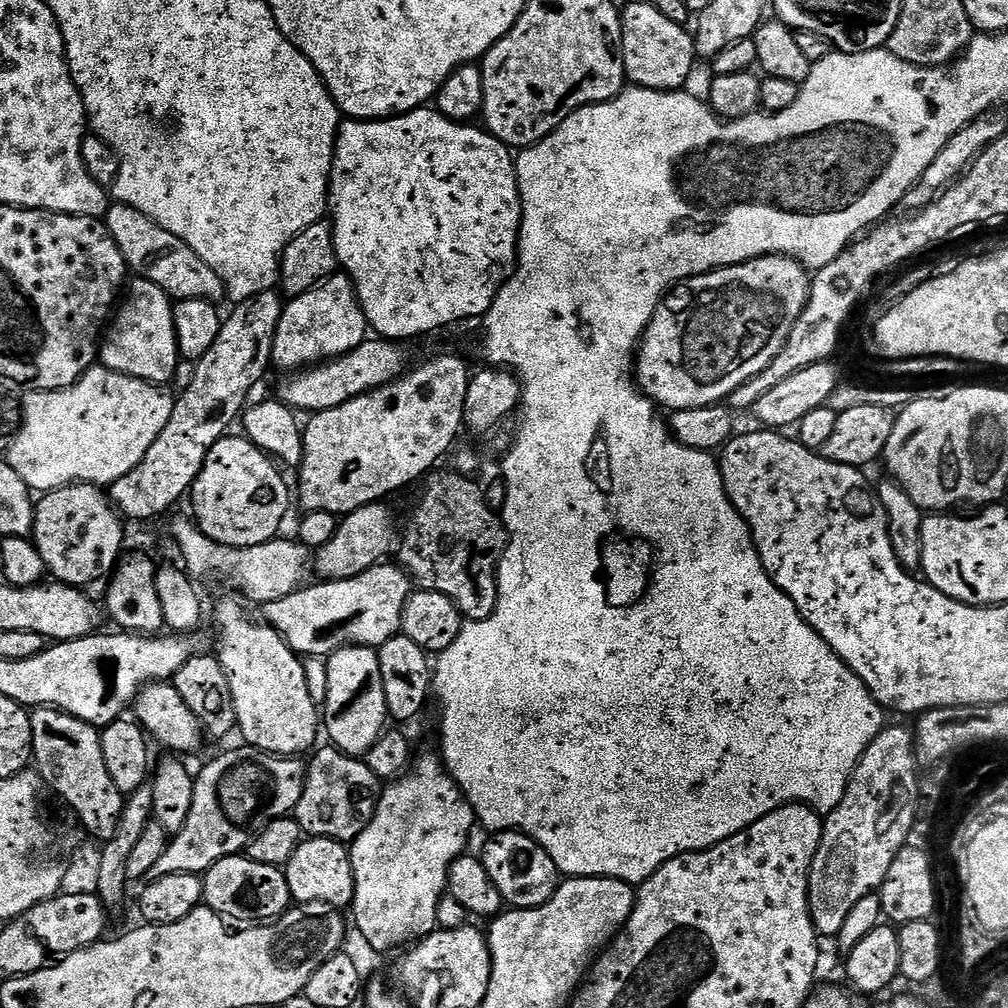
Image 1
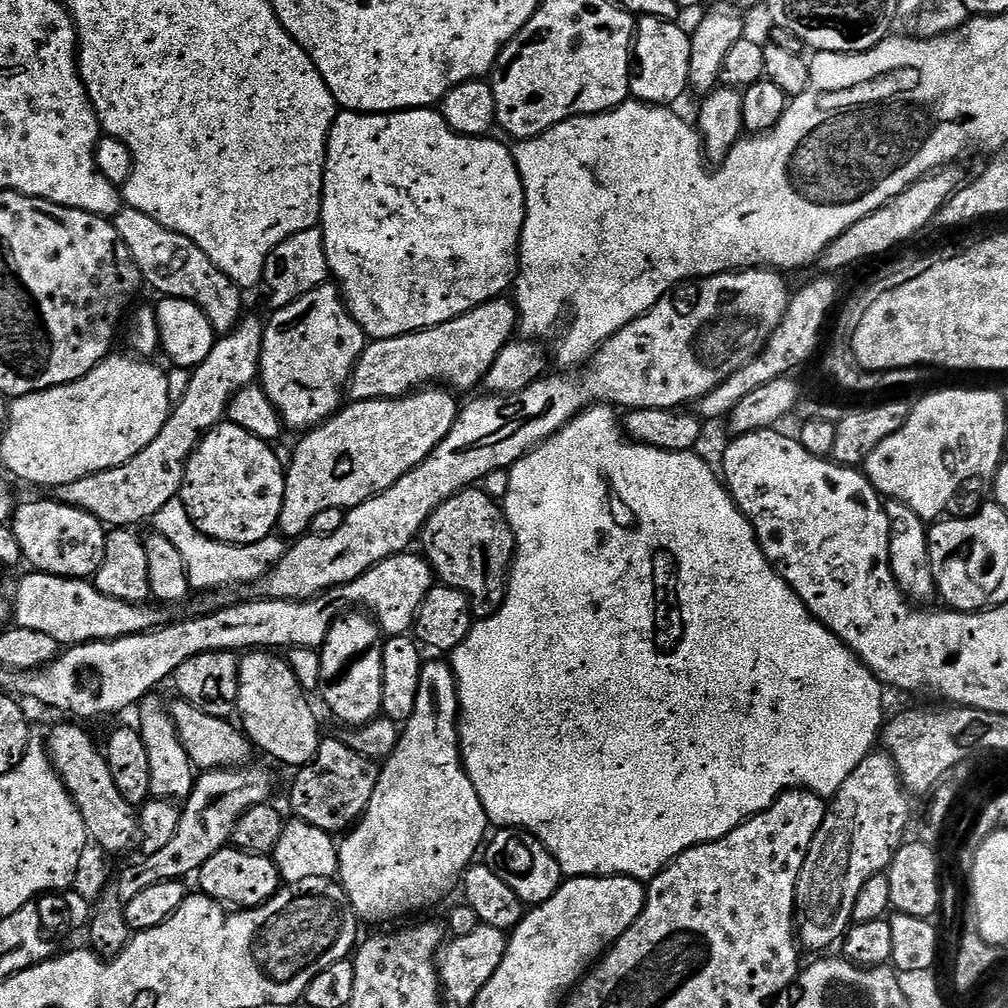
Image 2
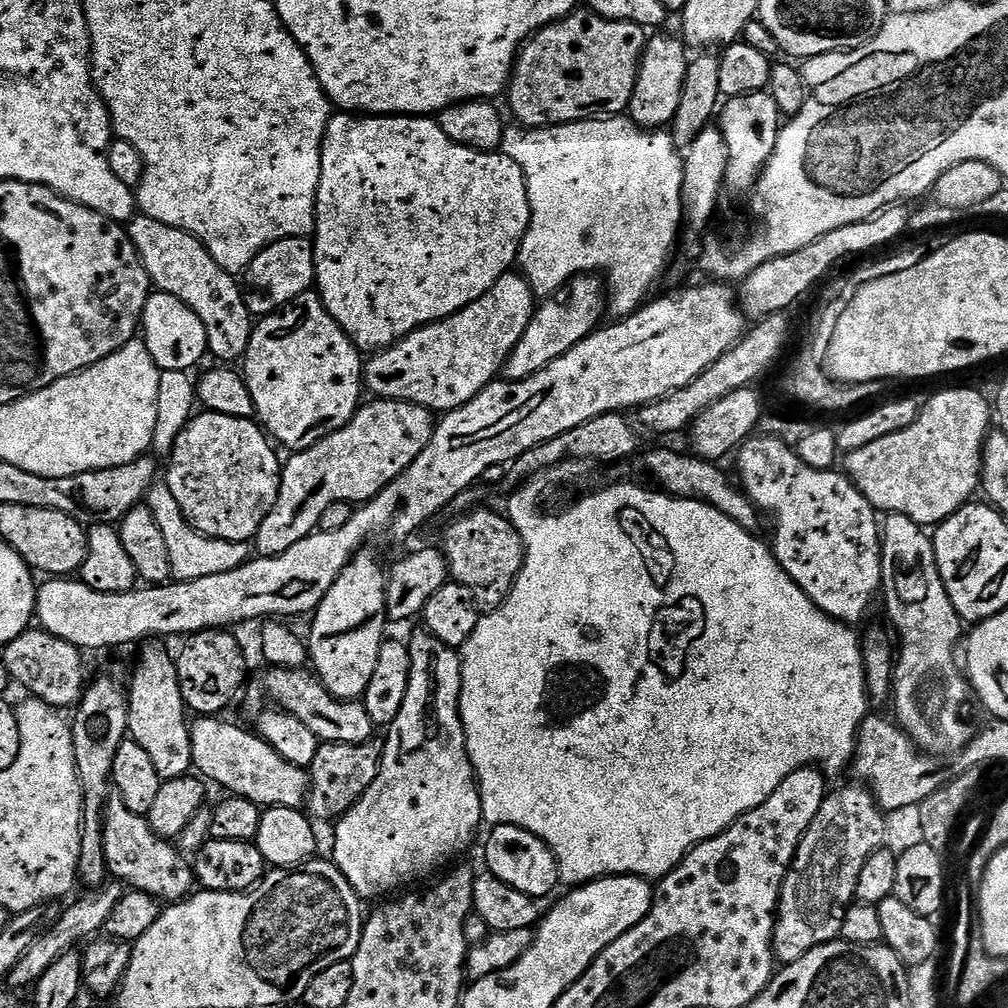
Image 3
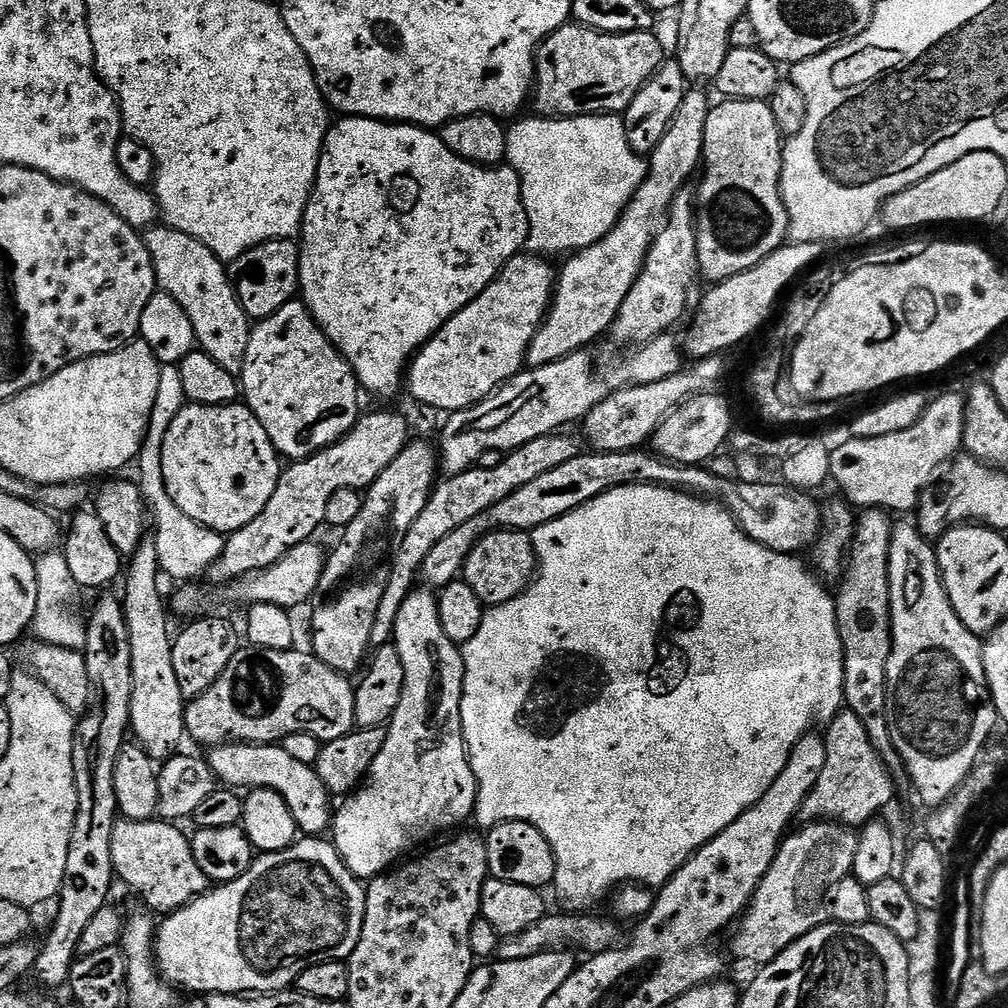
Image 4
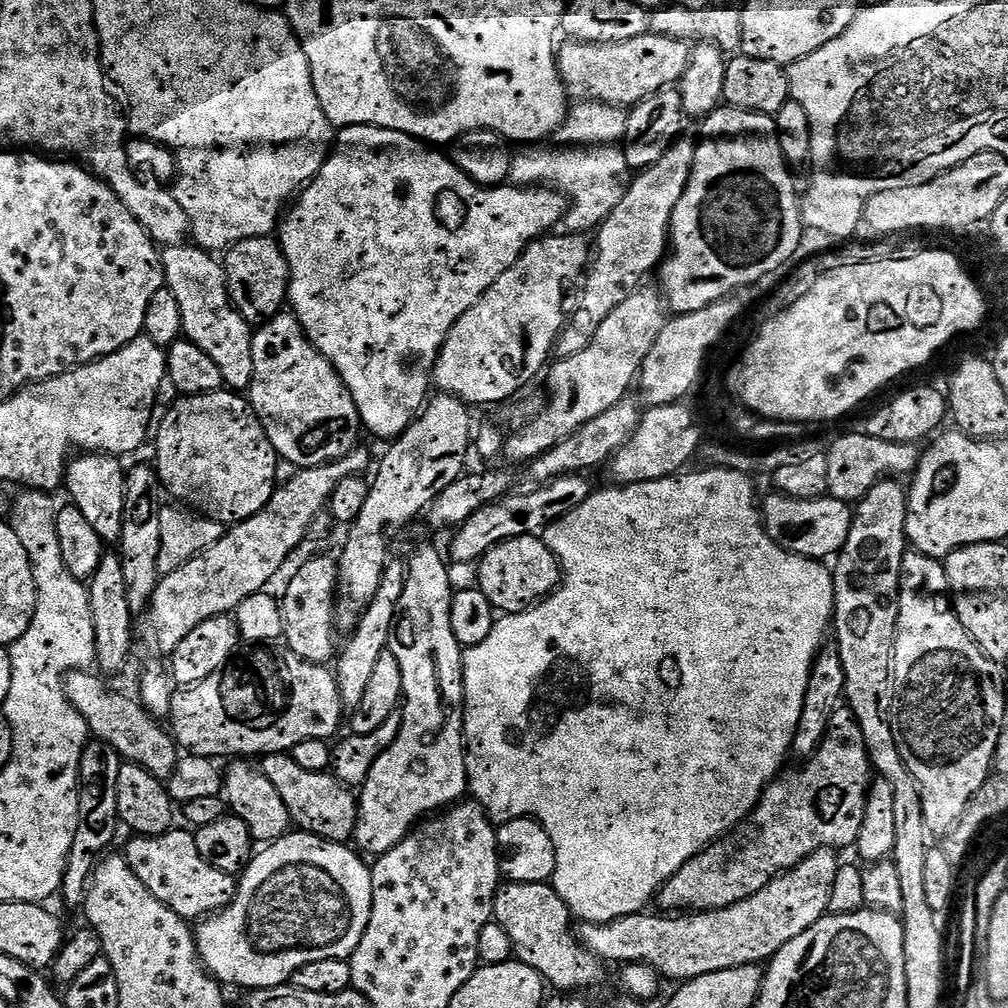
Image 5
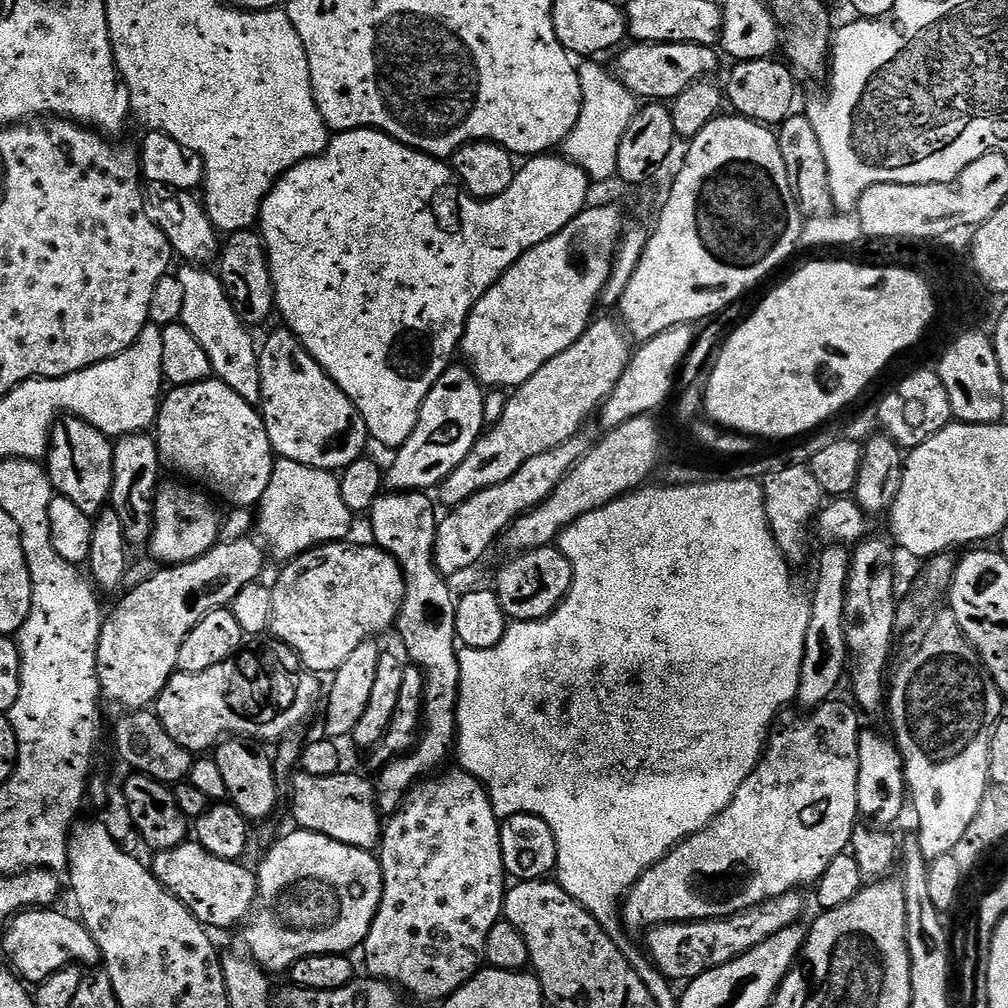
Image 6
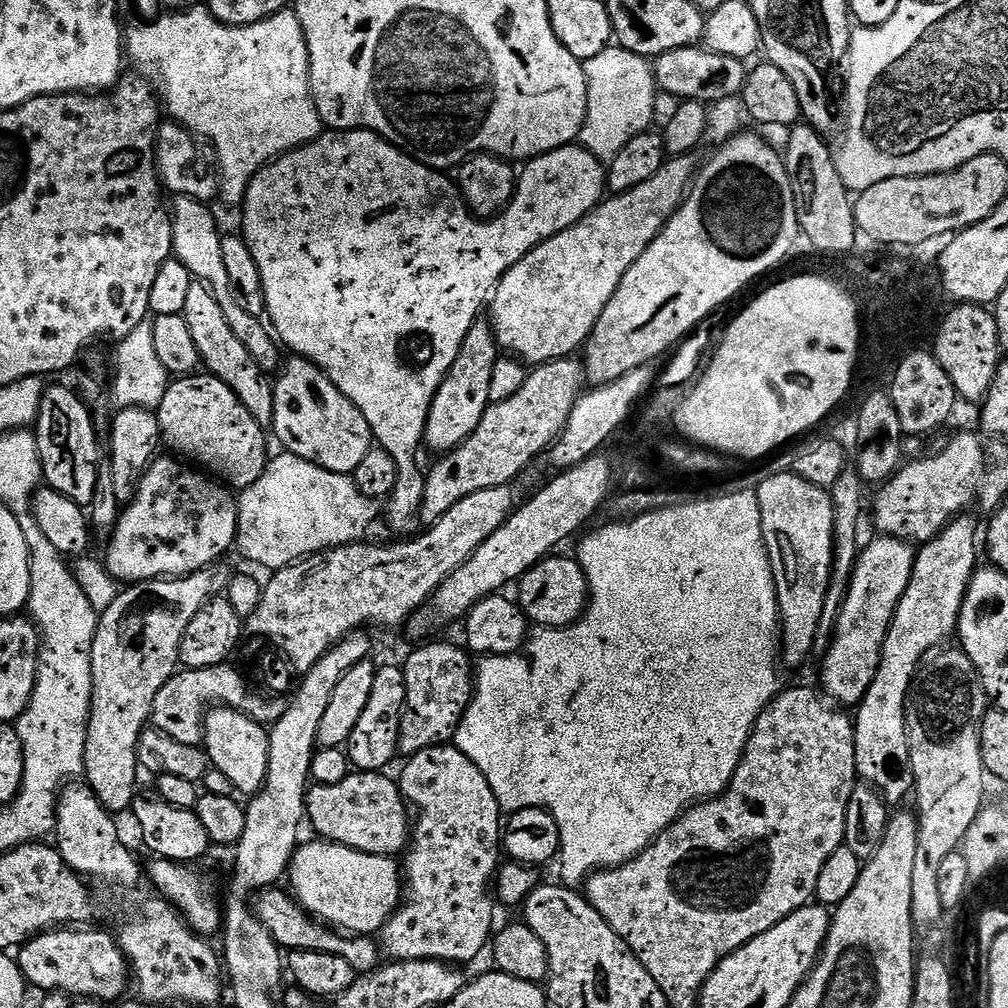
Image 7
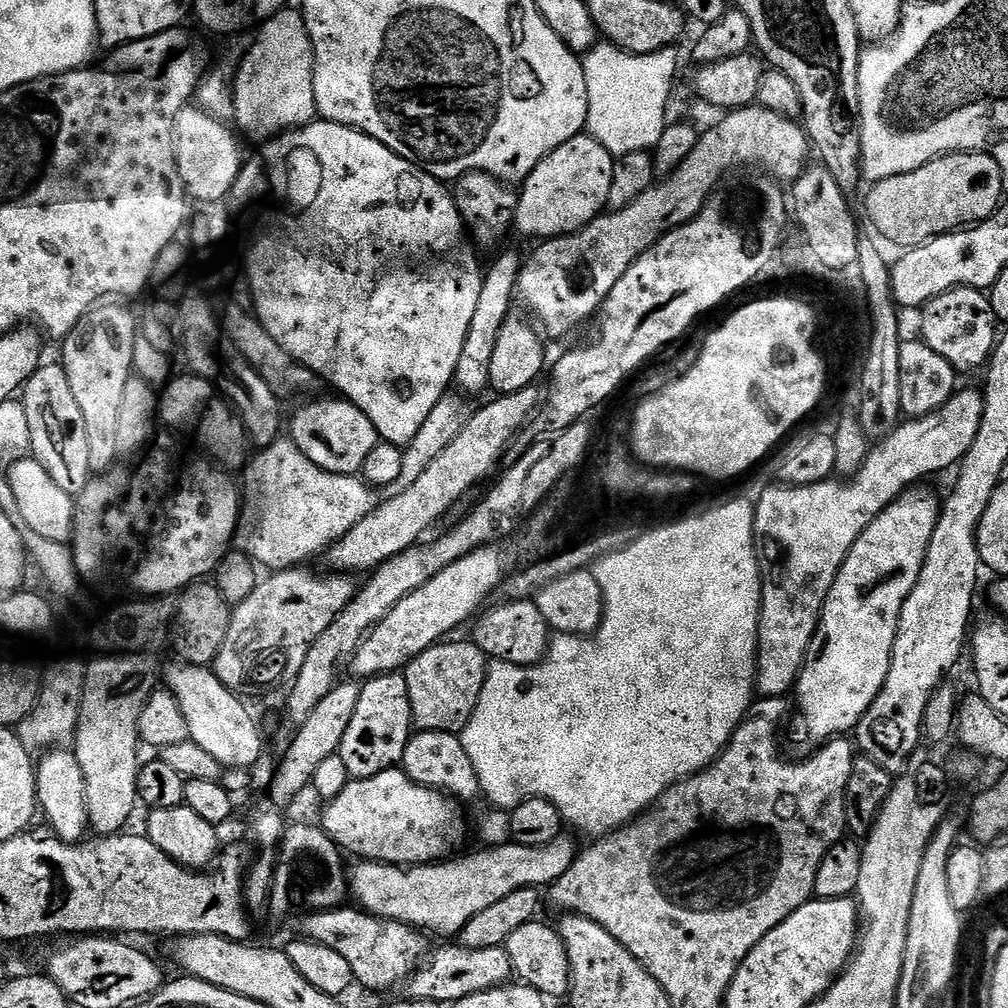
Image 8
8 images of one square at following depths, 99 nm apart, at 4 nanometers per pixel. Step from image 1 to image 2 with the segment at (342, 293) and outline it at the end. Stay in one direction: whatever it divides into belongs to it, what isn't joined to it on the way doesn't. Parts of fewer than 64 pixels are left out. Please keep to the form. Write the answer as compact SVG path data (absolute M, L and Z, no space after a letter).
M332 282L310 290L310 294L302 294L302 298L290 302L290 306L275 309L271 315L267 317L262 338L259 387L268 395L287 427L289 424L292 428L311 430L335 416L345 403L348 379L352 377L358 358L364 353L364 328L358 326L358 322L348 312L339 287Z

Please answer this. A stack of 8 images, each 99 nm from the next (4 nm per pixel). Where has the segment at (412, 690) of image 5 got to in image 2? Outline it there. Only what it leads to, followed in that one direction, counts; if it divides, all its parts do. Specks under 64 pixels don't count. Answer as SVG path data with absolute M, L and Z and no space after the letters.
M432 659L436 660L424 660L414 714L404 721L400 741L379 769L374 794L370 794L370 806L343 837L345 840L338 844L339 883L343 884L344 893L357 917L372 924L384 924L399 916L432 908L455 888L457 891L461 887L464 871L472 867L490 832L488 815L460 755L460 699L456 690L456 675L452 673L452 665L447 659Z

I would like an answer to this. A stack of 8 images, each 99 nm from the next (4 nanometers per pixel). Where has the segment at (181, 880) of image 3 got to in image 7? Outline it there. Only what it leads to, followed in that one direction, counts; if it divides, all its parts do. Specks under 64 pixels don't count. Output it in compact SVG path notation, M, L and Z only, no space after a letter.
M273 886L264 888L255 893L251 901L252 911L262 922L266 930L275 938L276 943L284 950L314 950L322 954L338 954L350 962L350 966L358 974L372 971L377 967L378 944L375 939L369 938L364 934L341 935L335 928L329 928L326 924L321 924L319 920L309 916L308 911L297 904L287 891L283 892L283 887Z

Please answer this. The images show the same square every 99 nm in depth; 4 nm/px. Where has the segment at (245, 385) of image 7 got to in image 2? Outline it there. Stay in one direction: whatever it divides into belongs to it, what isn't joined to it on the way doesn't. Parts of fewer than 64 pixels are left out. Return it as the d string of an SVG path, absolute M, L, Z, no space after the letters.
M121 207L120 213L114 218L114 223L122 242L130 246L130 254L134 254L134 262L138 262L143 283L148 284L154 291L160 292L161 297L173 296L186 302L194 302L206 318L210 318L210 326L214 326L217 334L227 334L237 324L242 315L240 309L241 289L234 281L226 278L206 254L190 238L178 234L174 230L166 230L162 222L154 222L142 210Z

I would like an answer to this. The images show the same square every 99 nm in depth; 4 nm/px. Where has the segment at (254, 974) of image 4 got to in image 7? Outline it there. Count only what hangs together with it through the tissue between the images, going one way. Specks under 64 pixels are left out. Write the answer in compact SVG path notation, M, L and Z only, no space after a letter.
M316 842L320 844L304 844L301 843L297 847L296 853L292 855L292 863L288 865L286 873L287 883L292 883L290 887L291 895L300 907L308 911L309 916L320 921L321 924L328 925L329 928L335 928L344 934L376 934L379 933L380 927L386 923L391 916L394 915L397 908L402 903L402 868L399 863L391 856L371 856L365 852L359 852L353 848L347 848L341 844L333 844L331 842Z

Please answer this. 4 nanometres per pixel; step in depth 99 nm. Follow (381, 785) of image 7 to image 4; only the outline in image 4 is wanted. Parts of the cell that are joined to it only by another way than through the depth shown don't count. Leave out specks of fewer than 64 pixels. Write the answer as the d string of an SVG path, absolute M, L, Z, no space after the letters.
M220 744L207 753L206 759L217 781L229 789L265 788L278 794L290 806L297 829L305 837L316 838L329 831L334 812L331 807L328 809L328 787L318 778L313 765L298 762L280 744Z

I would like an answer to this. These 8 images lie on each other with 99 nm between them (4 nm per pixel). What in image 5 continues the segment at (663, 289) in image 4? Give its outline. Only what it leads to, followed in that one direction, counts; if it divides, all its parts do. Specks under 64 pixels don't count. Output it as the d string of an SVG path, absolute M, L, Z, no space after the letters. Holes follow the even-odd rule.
M641 287L622 306L617 306L610 313L606 322L598 326L598 334L594 334L594 342L565 360L556 360L547 369L548 392L552 401L541 416L524 424L516 433L509 435L504 441L503 459L512 464L524 464L543 456L546 450L558 446L570 434L578 430L590 418L598 418L610 406L625 399L628 392L633 391L640 375L640 368L646 362L646 354L654 350L654 342L658 342L658 334L662 334L666 323L665 305L655 287ZM656 291L656 292L655 292ZM657 296L657 297L656 297ZM661 304L661 305L660 305ZM553 367L553 368L552 368ZM552 368L552 369L551 369Z

